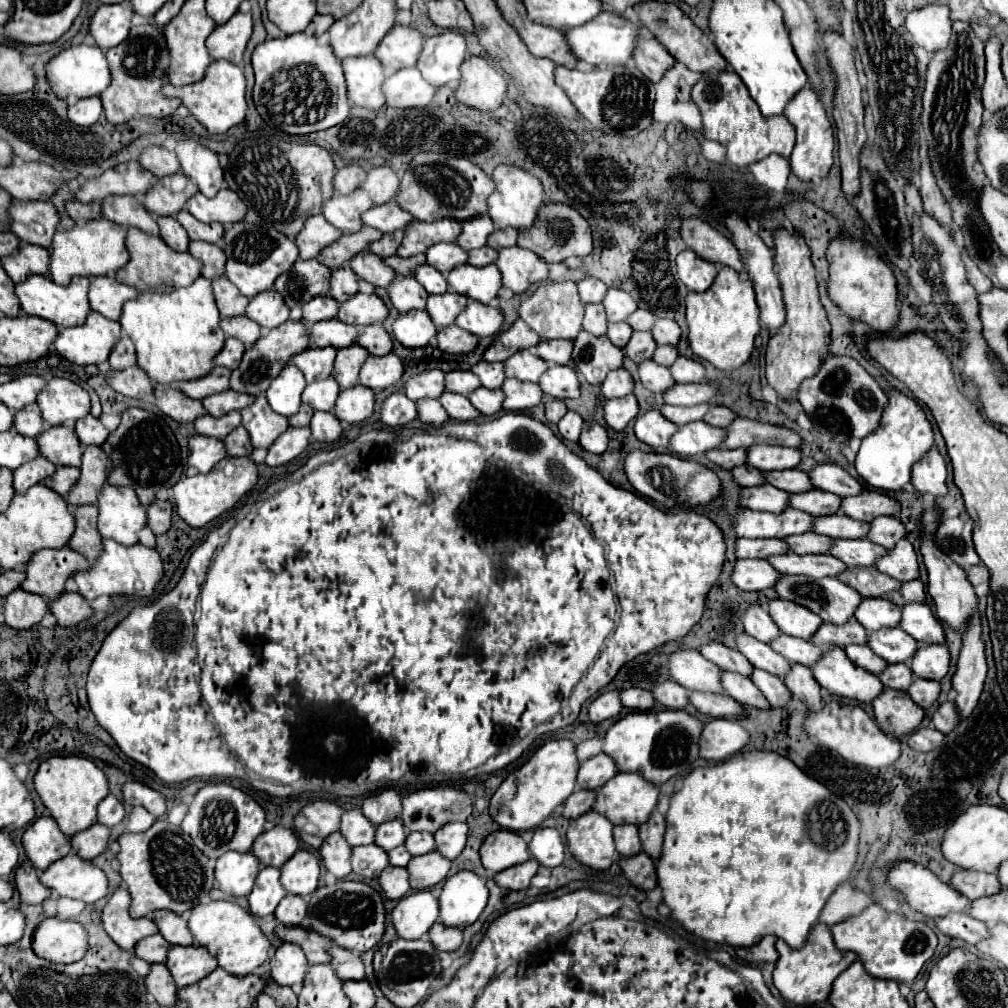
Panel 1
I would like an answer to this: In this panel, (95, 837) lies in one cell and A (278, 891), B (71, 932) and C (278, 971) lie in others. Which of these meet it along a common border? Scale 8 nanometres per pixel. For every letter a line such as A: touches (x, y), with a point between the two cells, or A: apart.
A: apart
B: apart
C: apart

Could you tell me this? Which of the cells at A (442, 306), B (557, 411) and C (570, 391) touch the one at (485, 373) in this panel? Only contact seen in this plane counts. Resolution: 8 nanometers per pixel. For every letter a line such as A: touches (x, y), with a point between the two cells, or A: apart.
A: apart
B: apart
C: apart

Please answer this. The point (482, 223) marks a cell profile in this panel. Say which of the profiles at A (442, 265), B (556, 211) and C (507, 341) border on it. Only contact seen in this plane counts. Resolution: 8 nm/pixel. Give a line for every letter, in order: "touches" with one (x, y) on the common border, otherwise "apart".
A: touches (460, 246)
B: apart
C: apart

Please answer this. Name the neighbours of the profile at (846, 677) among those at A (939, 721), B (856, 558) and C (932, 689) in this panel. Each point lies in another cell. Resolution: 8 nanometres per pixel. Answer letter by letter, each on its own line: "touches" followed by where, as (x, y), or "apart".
A: apart
B: apart
C: apart

